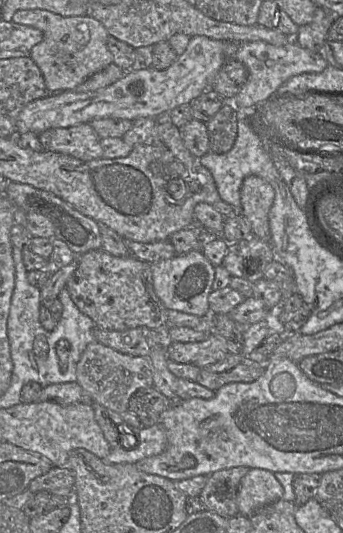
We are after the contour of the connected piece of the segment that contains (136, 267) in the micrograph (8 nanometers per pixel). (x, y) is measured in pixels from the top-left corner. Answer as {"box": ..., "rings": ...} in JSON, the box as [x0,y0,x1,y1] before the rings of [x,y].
{"box":[66,249,168,331],"rings":[[[103,249],[77,256],[77,268],[66,289],[77,306],[96,326],[108,331],[125,331],[136,327],[161,329],[166,326],[168,311],[154,291],[152,265],[133,255],[113,256]]]}

